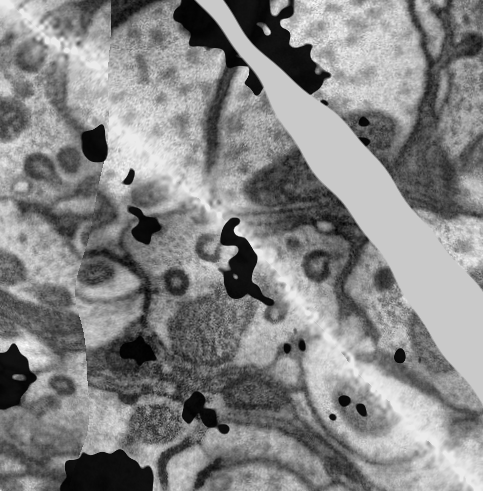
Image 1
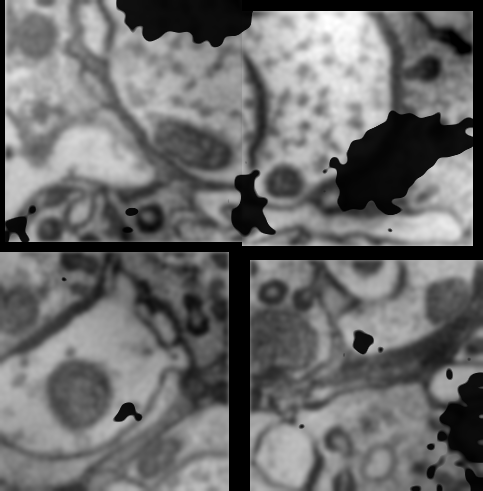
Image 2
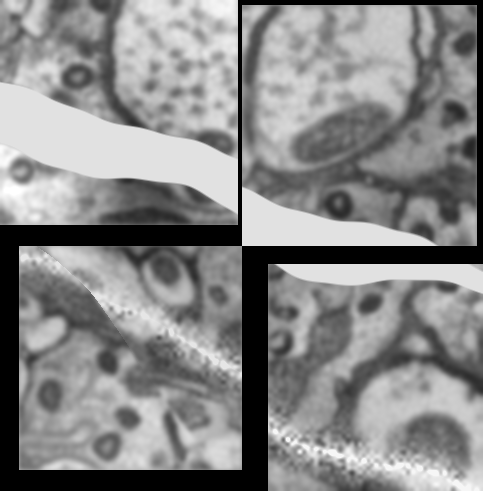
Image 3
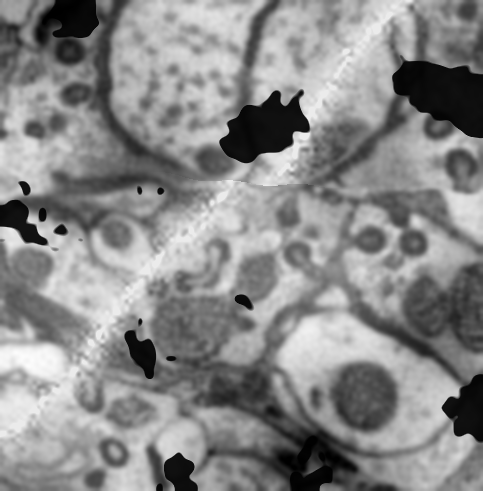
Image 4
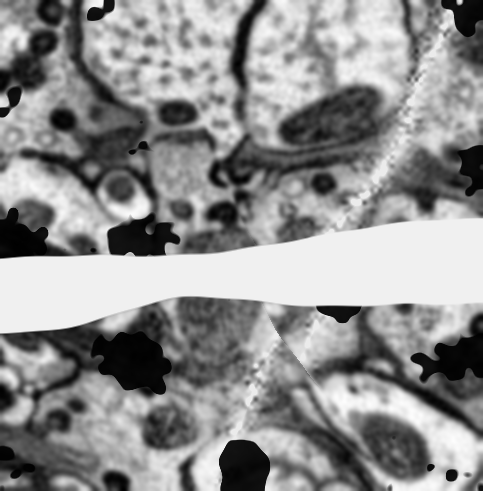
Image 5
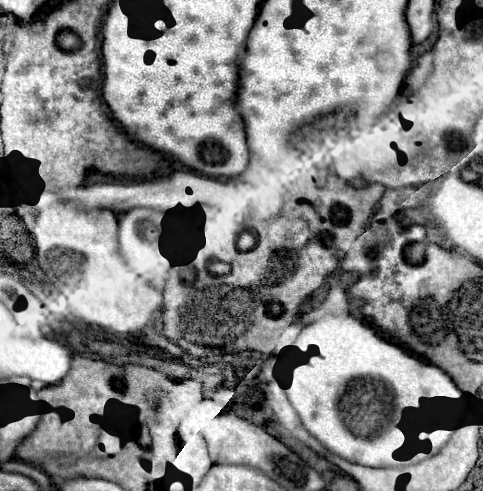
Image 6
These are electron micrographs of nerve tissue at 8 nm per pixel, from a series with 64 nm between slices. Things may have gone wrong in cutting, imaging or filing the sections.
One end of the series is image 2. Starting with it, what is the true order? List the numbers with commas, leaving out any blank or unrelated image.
2, 6, 4, 3, 5, 1

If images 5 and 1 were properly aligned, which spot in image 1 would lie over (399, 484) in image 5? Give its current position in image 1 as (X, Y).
(370, 444)

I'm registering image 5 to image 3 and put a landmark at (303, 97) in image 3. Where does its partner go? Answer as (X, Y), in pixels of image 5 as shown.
(290, 87)

